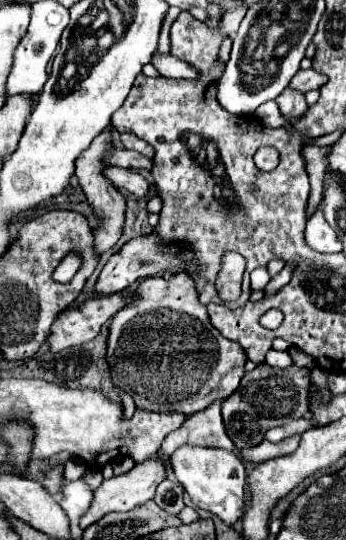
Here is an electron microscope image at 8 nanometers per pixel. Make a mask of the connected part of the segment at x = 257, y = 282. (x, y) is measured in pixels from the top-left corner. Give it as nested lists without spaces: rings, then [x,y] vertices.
[[[260,267],[260,269],[254,269],[254,271],[250,273],[250,279],[252,279],[252,289],[254,289],[254,291],[262,291],[262,289],[268,285],[270,275],[268,275],[266,267]]]

